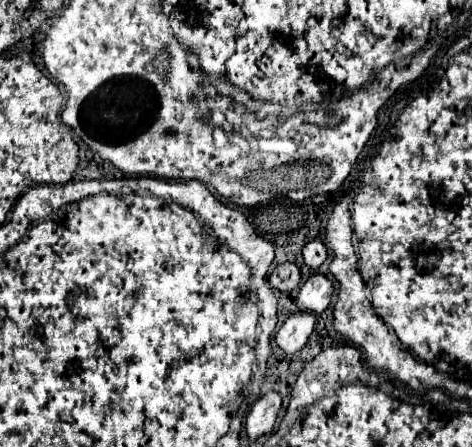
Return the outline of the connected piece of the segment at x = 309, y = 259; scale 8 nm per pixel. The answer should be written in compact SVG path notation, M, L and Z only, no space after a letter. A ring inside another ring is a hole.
M320 238L310 240L310 242L304 246L302 254L304 254L304 262L306 262L306 266L310 266L310 268L314 268L314 270L320 268L320 266L324 264L324 260L328 258L326 244L324 244Z

